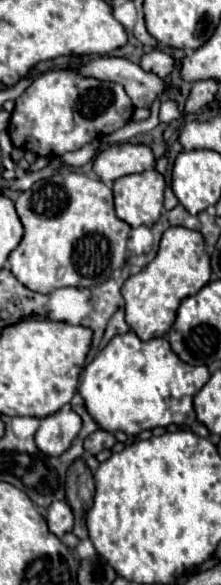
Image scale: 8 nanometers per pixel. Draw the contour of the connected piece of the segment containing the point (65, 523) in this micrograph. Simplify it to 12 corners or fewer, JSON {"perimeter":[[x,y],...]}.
{"perimeter":[[66,501],[48,507],[48,527],[62,539],[74,527]]}

